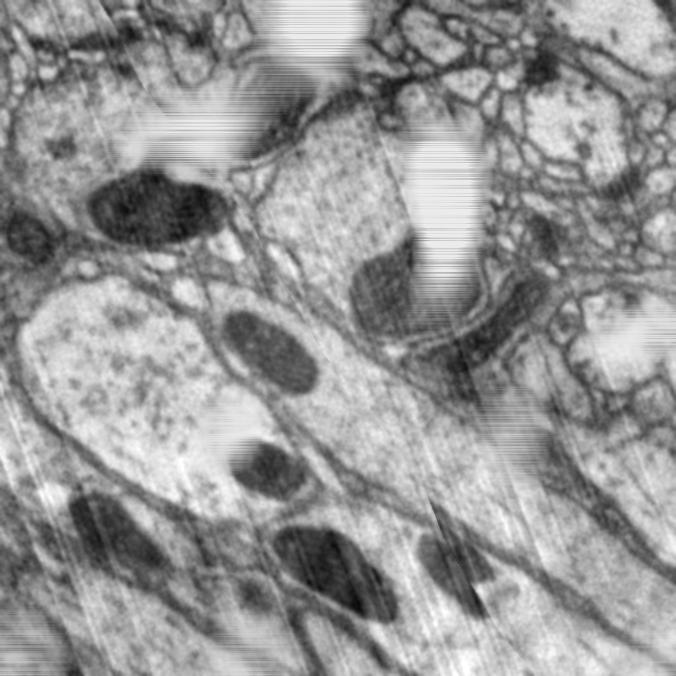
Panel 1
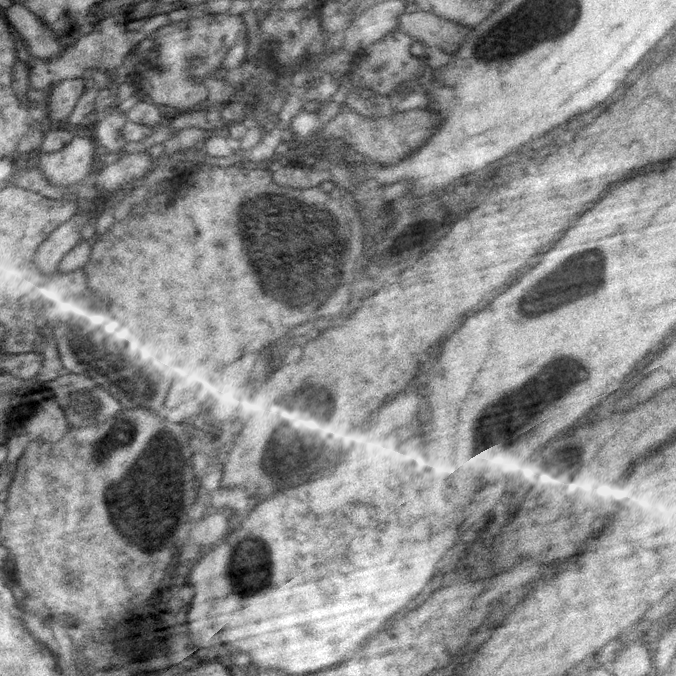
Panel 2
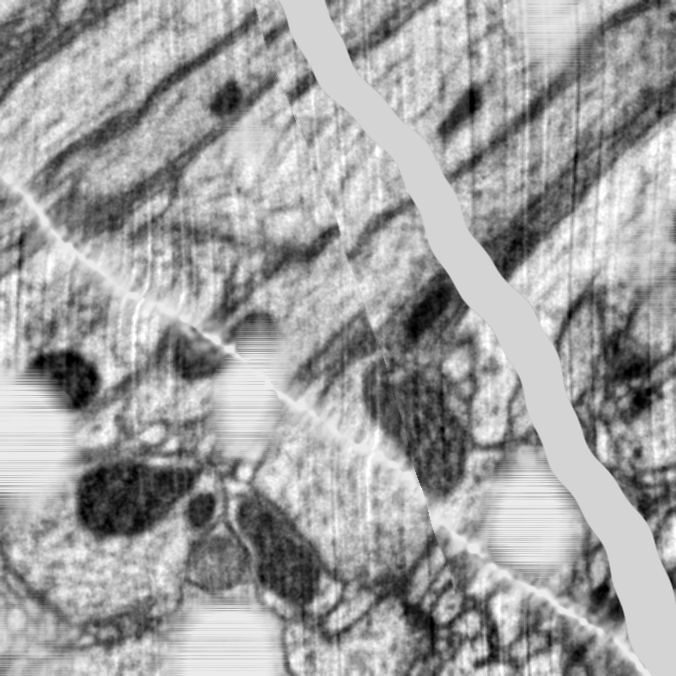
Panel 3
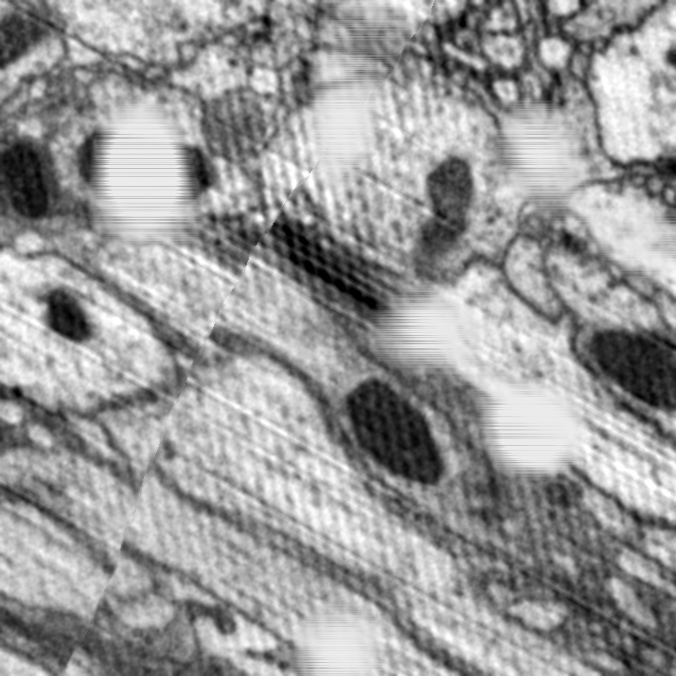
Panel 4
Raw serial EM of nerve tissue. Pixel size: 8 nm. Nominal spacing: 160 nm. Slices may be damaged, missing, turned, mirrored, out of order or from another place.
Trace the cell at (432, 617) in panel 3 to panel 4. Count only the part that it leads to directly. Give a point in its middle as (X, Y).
(508, 52)

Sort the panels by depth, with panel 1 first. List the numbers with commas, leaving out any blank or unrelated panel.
1, 2, 3, 4

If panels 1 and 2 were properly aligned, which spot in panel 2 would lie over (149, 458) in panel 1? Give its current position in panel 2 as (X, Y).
(415, 552)

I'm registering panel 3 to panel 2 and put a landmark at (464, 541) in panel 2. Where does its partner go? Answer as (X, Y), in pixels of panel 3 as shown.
(139, 200)

